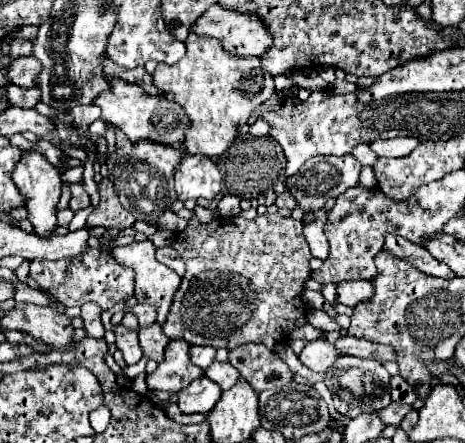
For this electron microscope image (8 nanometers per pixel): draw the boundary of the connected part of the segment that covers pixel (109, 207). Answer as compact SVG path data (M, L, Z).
M110 179L100 181L100 203L98 207L90 213L86 227L106 227L106 229L124 229L134 225L134 217L130 211L122 207L118 201L118 195L110 183Z

